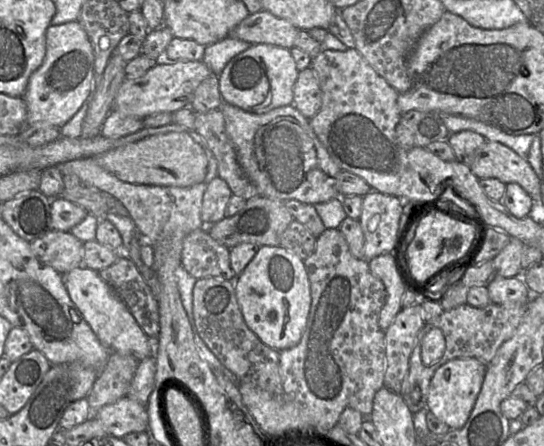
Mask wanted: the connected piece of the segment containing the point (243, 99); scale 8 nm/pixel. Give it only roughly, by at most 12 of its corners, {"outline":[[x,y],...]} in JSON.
{"outline":[[253,44],[219,75],[224,102],[264,114],[293,105],[289,49]]}

